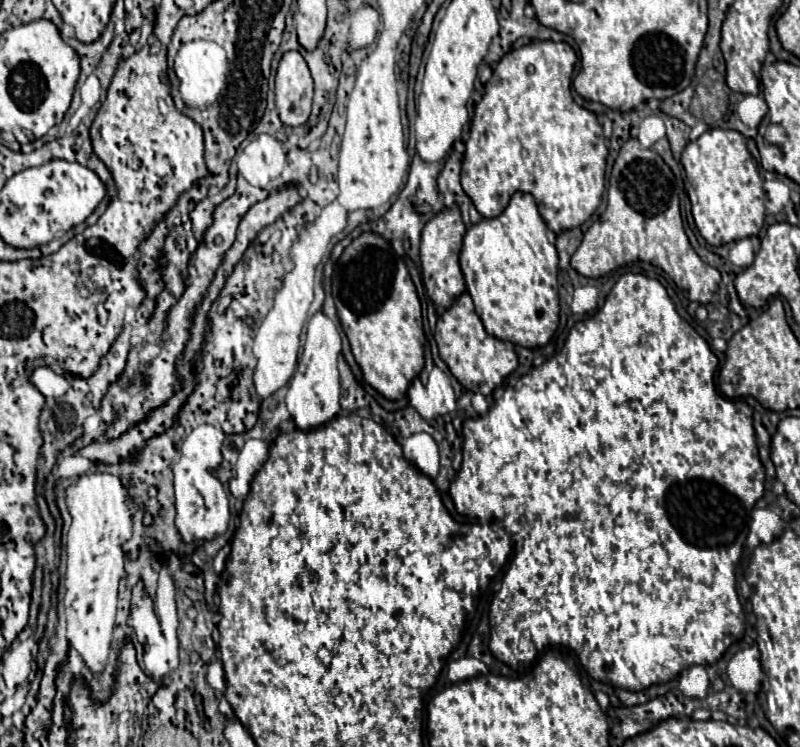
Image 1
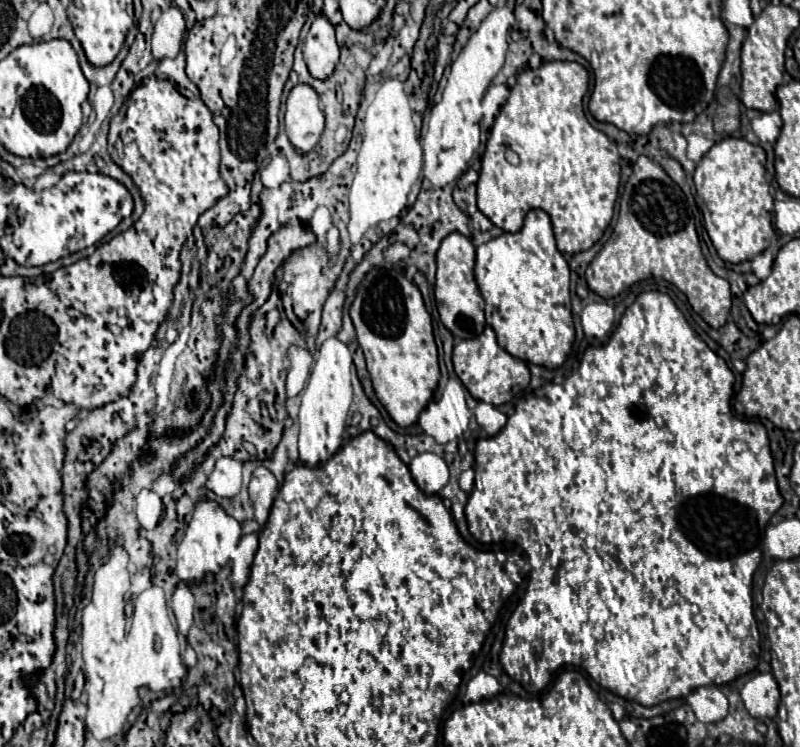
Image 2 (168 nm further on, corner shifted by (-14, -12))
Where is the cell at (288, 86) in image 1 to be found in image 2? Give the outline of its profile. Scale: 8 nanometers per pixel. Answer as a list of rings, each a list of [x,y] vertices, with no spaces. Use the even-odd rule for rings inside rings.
[[[295,85],[287,97],[285,131],[291,145],[307,155],[323,133],[323,111],[319,107],[319,95],[309,85]]]

